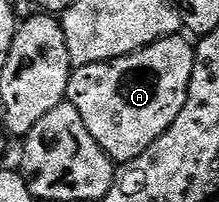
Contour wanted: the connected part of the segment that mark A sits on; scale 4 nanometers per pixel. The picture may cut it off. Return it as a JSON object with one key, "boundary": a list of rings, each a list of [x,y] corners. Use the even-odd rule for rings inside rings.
{"boundary":[[[183,36],[162,38],[124,58],[72,69],[66,101],[77,108],[77,112],[81,112],[81,120],[85,120],[89,136],[97,140],[97,144],[111,157],[112,162],[131,162],[141,156],[141,152],[145,152],[153,140],[160,138],[173,124],[173,120],[177,120],[181,108],[185,108],[194,63],[195,46],[192,43],[187,43]]]}

